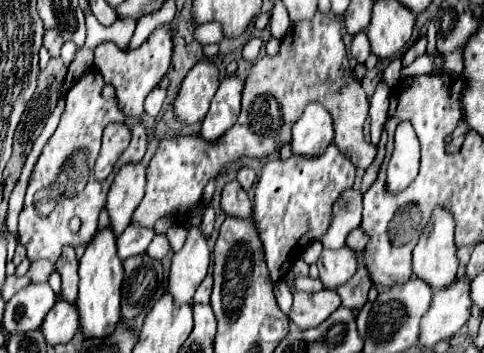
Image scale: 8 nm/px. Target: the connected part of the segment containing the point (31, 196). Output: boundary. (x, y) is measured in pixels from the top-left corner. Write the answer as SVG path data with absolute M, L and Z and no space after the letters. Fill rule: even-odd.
M88 69L84 77L70 89L60 125L56 133L44 145L42 155L38 157L34 165L30 185L26 189L24 207L18 219L18 225L20 225L18 239L26 247L30 261L50 259L52 263L56 263L64 245L70 245L70 247L76 247L80 243L86 245L94 237L98 215L102 207L106 205L106 193L112 183L110 177L102 183L94 181L94 161L100 151L102 131L108 123L118 121L128 125L128 129L132 131L132 141L118 161L120 167L124 163L138 163L146 153L146 145L148 145L146 127L140 123L140 119L126 117L122 111L118 111L114 99L104 99L100 95L102 87L104 87L102 75L94 73L94 69ZM72 217L78 217L82 221L82 227L78 233L72 233L68 229L68 223Z

